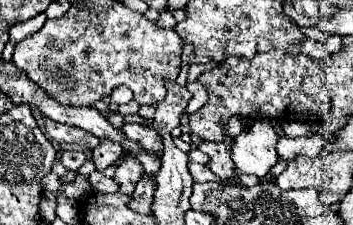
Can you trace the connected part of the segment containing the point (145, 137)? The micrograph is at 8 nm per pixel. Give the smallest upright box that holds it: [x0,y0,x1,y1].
[122,125,164,153]

